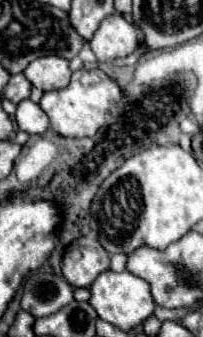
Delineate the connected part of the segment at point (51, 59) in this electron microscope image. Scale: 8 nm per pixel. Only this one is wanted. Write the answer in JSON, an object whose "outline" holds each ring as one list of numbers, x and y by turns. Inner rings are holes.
{"outline":[[45,55,27,65,23,75,31,81,33,87,41,91,53,91,53,89,63,89,69,85,71,69,67,59,57,57,57,55]]}

